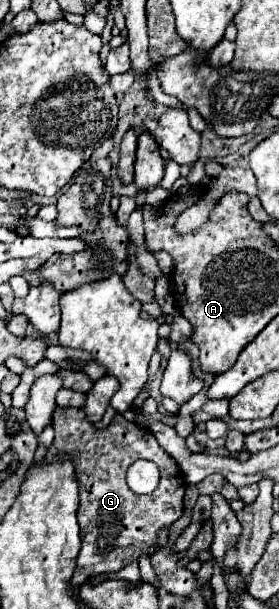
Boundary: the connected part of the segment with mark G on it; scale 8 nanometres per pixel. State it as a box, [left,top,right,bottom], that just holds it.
[45,408,185,588]

